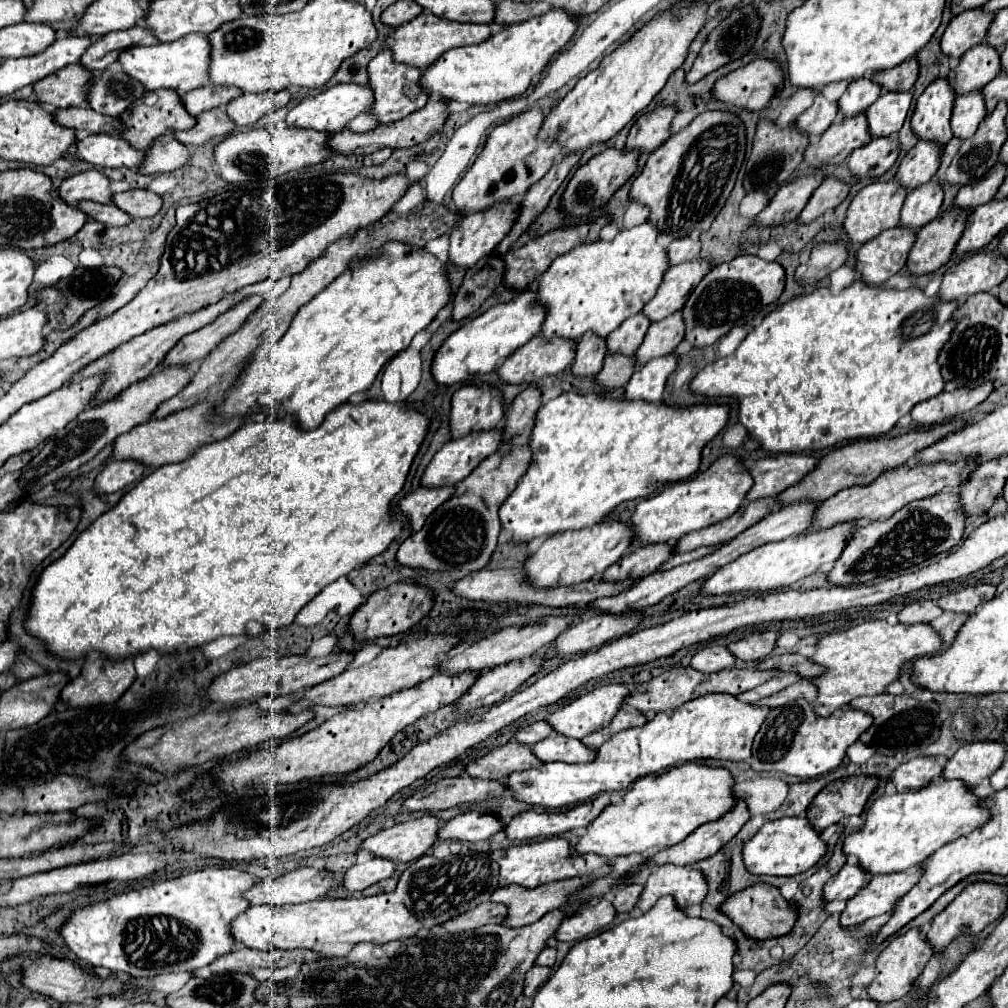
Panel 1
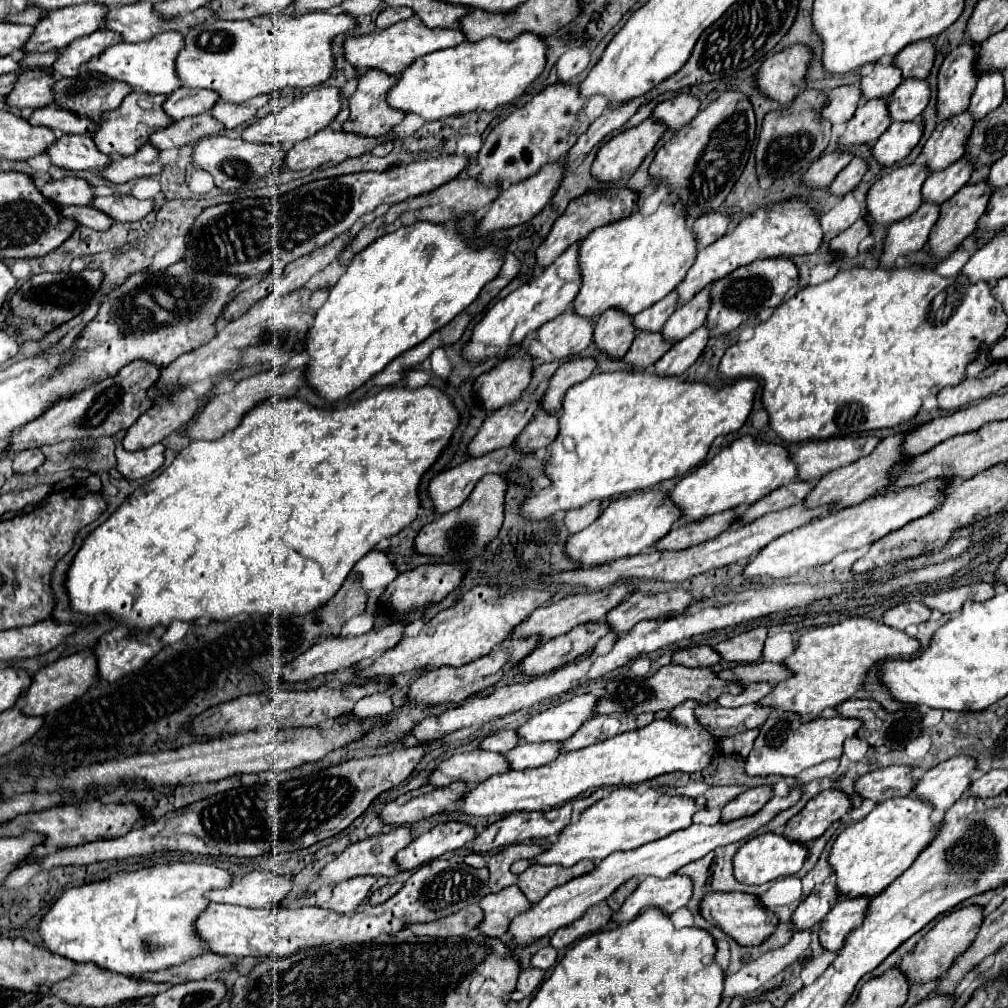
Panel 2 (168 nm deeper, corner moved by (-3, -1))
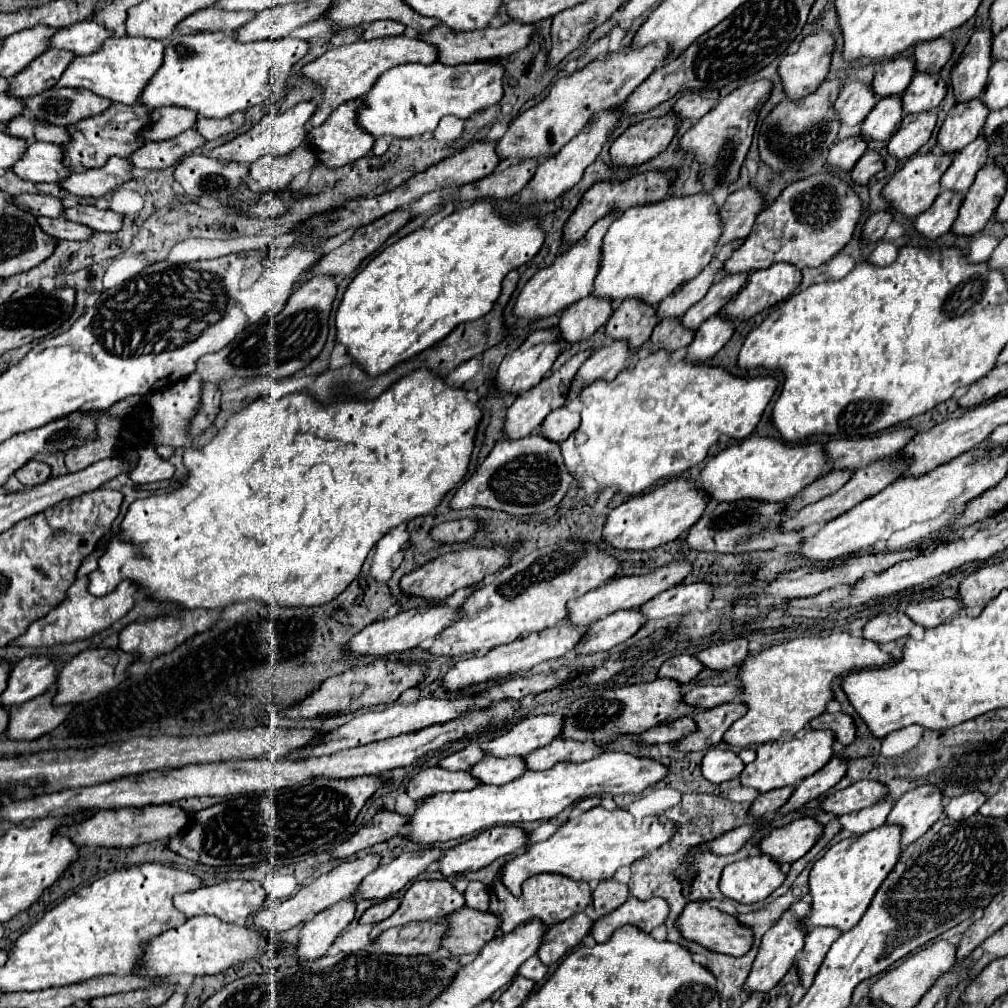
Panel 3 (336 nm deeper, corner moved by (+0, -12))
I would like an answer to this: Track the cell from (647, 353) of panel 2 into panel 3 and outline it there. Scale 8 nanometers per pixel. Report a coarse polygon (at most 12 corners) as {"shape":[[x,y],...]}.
{"shape":[[679,319],[659,321],[639,351],[677,351],[693,341]]}

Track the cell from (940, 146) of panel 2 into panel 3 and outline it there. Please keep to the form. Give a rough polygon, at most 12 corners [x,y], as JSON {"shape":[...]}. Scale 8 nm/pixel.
{"shape":[[981,99],[955,105],[941,125],[945,155],[965,149],[981,133]]}

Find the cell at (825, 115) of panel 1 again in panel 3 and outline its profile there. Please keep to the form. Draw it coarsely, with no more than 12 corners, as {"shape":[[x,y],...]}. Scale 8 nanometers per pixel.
{"shape":[[847,83],[835,101],[843,125],[855,127],[877,97],[869,85]]}

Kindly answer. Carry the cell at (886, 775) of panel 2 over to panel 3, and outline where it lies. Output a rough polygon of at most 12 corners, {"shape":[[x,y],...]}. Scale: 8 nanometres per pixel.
{"shape":[[857,781],[821,807],[845,815],[883,801],[879,781]]}

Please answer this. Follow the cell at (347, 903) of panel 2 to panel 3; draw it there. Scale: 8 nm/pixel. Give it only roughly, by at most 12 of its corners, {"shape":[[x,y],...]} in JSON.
{"shape":[[343,899],[309,919],[297,959],[319,959],[353,921]]}

